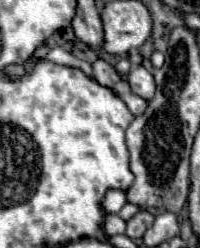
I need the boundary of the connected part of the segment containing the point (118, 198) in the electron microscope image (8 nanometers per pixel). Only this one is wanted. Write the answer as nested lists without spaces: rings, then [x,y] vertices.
[[[109,190],[103,198],[103,210],[105,212],[119,212],[125,202],[127,202],[127,198],[125,198],[123,190]]]

